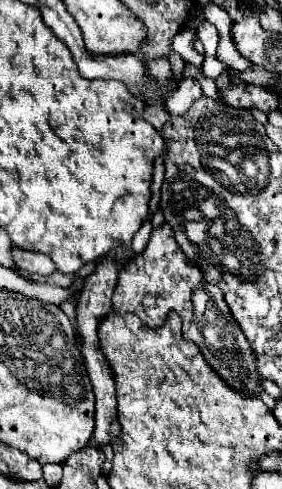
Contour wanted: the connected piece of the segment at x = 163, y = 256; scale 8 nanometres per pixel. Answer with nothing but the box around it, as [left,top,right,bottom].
[112,225,264,395]

